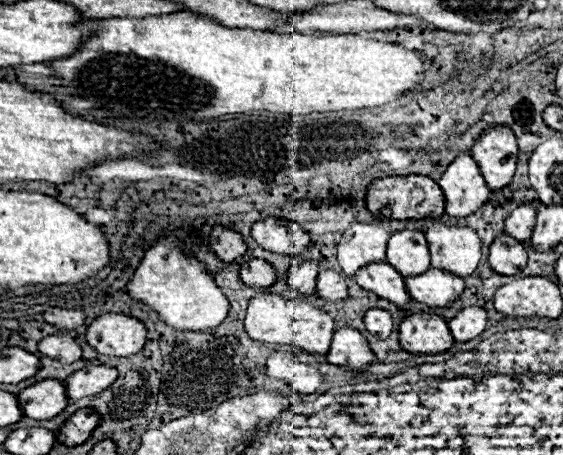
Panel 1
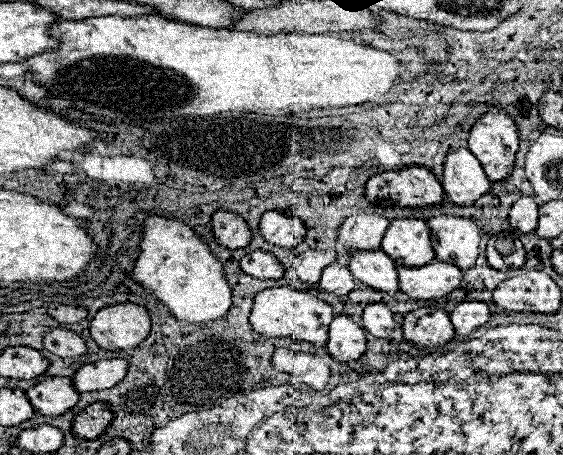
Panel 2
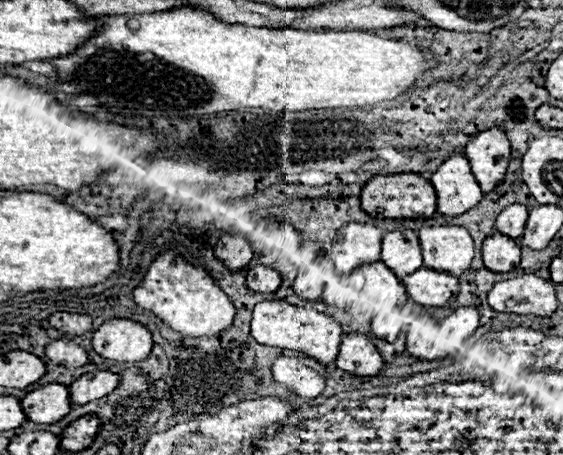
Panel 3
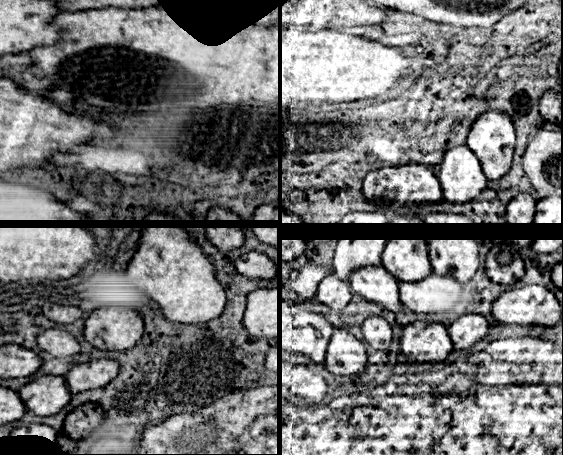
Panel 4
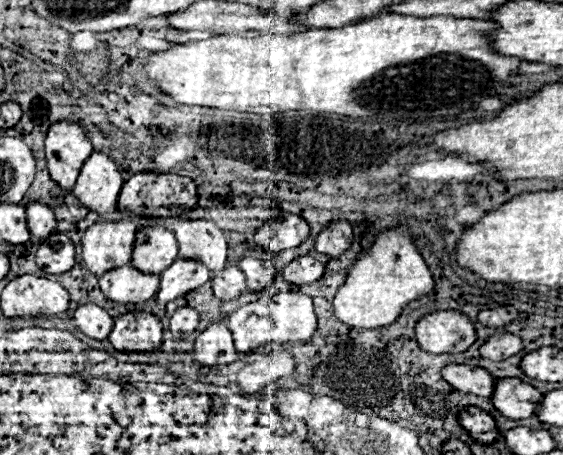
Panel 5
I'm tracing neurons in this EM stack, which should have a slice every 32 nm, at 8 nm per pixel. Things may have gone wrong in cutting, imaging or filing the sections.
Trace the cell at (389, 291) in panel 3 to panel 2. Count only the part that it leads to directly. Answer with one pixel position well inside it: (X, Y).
(374, 268)

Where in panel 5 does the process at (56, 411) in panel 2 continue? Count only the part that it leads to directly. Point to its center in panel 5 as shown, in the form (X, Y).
(515, 400)

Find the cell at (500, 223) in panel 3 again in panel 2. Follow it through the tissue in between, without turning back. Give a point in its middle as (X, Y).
(524, 214)

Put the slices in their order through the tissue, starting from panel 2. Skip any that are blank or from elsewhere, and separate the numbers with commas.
2, 4, 5, 1, 3

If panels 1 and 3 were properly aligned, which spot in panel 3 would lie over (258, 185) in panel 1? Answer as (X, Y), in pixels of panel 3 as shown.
(251, 182)

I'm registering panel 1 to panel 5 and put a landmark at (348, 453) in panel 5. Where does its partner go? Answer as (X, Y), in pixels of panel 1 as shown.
(214, 453)

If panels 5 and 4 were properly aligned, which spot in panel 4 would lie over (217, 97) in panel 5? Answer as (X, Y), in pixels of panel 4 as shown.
(343, 92)

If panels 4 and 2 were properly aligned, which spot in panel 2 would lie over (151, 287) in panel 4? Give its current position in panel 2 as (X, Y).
(156, 289)

